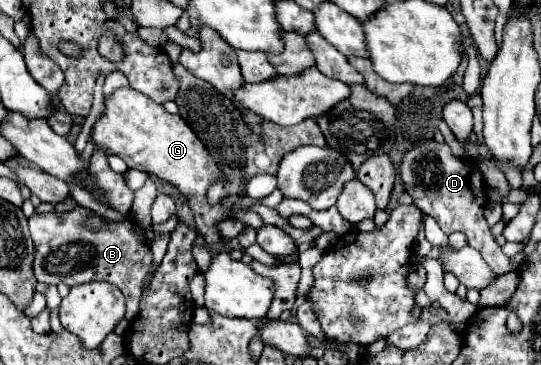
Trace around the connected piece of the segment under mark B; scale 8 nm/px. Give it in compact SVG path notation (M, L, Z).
M76 206L64 214L34 214L30 218L30 236L34 242L32 270L42 284L86 284L92 280L104 280L122 290L126 296L126 320L132 322L138 314L142 296L142 284L152 270L152 252L140 244L130 222L112 224L106 222L102 230L92 232L84 226L86 218L96 216L94 212Z

